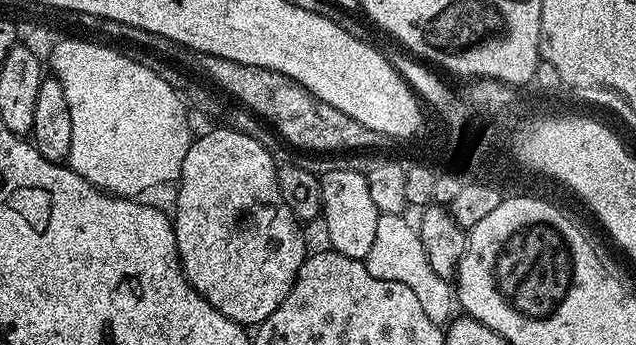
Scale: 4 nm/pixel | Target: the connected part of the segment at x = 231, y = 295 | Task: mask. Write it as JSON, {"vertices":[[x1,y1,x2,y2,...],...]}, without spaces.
{"vertices":[[220,125,217,131,208,131,193,142,186,153,186,161,182,161,178,180,172,228,184,276,203,299,218,309,218,313,241,325,262,324,278,305,282,305,306,258,301,224,286,201,282,201,276,180,278,163,272,160,268,150,252,135]]}

